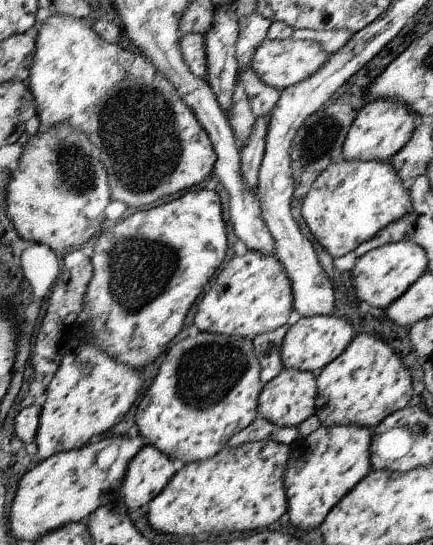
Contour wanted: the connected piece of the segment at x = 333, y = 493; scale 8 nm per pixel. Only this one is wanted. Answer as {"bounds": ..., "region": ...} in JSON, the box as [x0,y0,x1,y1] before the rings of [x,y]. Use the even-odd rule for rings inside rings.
{"bounds":[284,426,372,529],"region":[[[334,426],[320,427],[304,439],[306,449],[302,453],[294,451],[294,459],[290,459],[290,469],[285,471],[284,484],[288,493],[289,523],[300,529],[316,529],[325,520],[328,512],[366,475],[372,470],[372,429],[365,427]]]}

